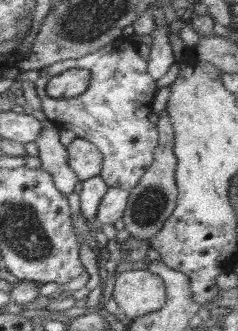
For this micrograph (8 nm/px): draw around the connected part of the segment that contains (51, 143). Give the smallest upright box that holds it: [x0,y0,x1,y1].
[35,117,80,194]

